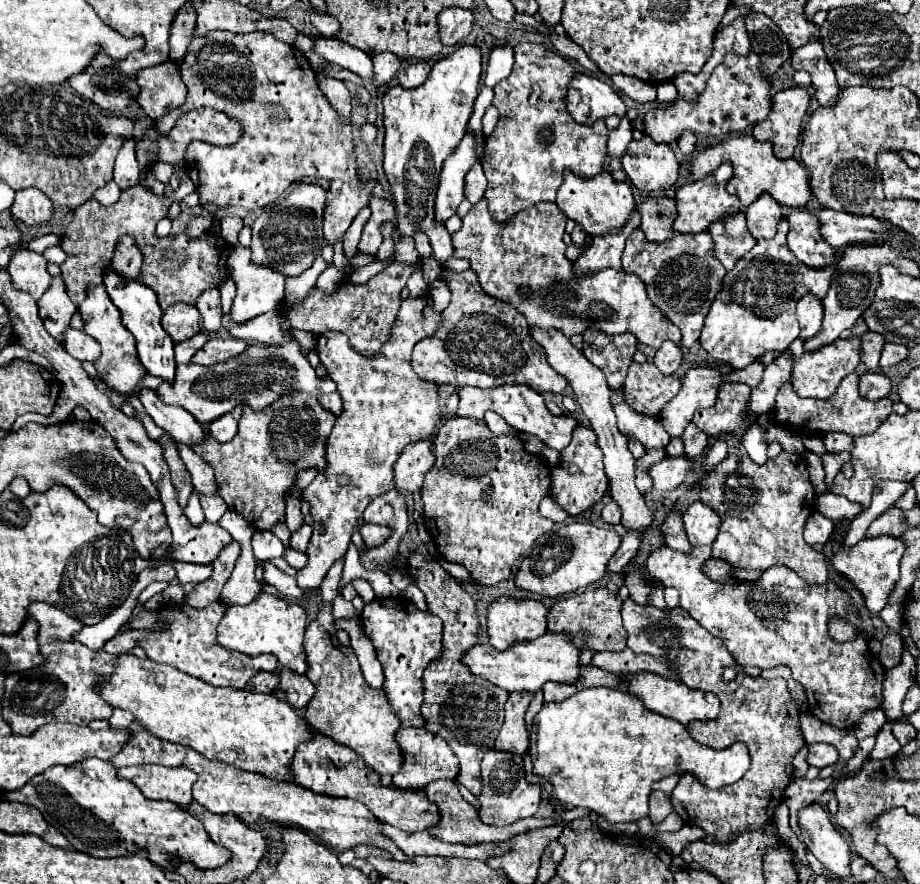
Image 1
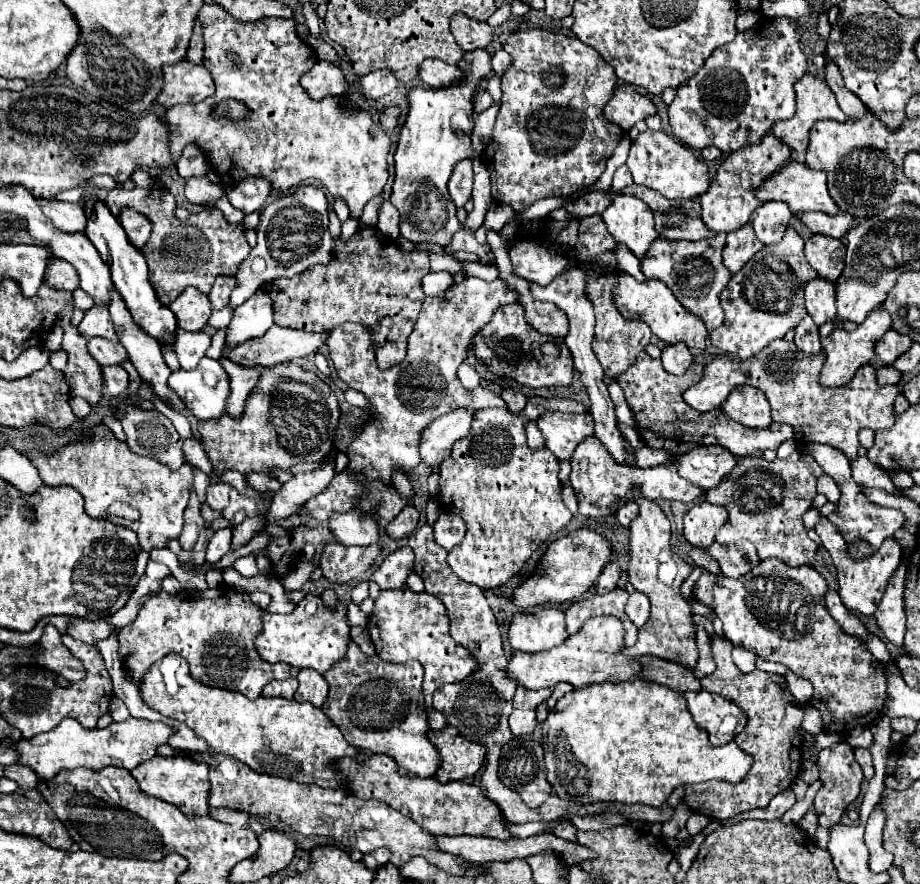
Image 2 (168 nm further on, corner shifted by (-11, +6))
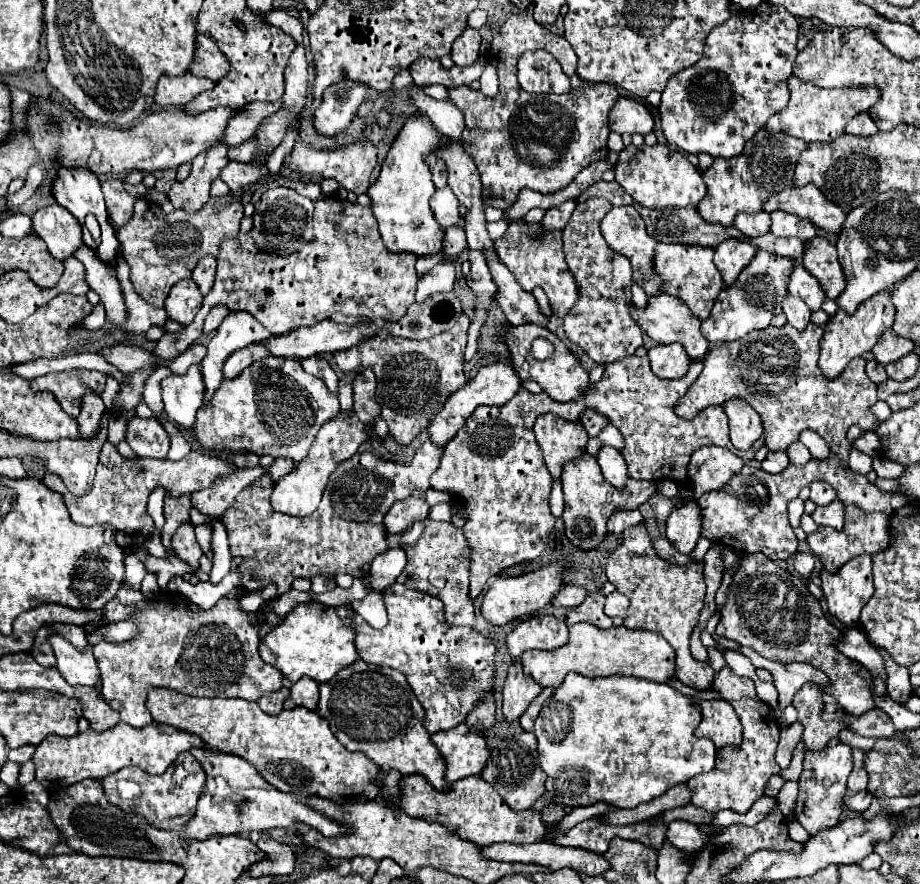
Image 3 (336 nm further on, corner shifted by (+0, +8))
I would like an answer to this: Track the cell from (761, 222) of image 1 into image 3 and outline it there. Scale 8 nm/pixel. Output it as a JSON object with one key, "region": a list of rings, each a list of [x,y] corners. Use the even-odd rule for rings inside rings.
{"region":[[[762,211],[762,213],[738,213],[736,215],[736,221],[734,221],[734,227],[740,229],[746,237],[756,237],[756,235],[766,235],[770,233],[770,225],[772,225],[772,219],[770,219],[770,213]]]}

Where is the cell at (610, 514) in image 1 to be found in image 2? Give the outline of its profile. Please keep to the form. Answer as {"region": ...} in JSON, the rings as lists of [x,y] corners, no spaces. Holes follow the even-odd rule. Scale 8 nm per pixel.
{"region":[[[635,501],[625,503],[625,505],[619,507],[619,511],[617,511],[617,519],[619,519],[619,523],[621,523],[623,527],[629,527],[629,523],[631,523],[637,515],[639,515],[639,505],[637,505]]]}

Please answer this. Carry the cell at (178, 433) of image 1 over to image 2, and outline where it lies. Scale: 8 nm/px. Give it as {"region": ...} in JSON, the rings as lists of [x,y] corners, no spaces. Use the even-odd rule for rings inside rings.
{"region":[[[115,289],[111,291],[111,299],[109,299],[107,309],[109,309],[109,313],[111,313],[111,321],[113,321],[113,325],[115,325],[115,333],[117,333],[119,341],[121,341],[121,345],[127,349],[127,353],[129,353],[129,357],[131,357],[131,363],[133,363],[135,369],[139,371],[141,379],[151,381],[151,387],[155,387],[155,393],[157,393],[159,397],[165,397],[167,401],[171,401],[175,409],[183,409],[183,403],[179,403],[179,397],[171,391],[171,387],[167,387],[167,377],[171,375],[171,369],[169,369],[167,363],[163,361],[159,341],[153,339],[151,335],[147,335],[147,333],[133,321],[129,309],[125,307],[125,301],[121,299],[121,295],[119,295]]]}

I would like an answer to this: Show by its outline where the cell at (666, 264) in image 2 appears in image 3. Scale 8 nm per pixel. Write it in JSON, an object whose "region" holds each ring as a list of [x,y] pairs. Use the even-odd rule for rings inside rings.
{"region":[[[658,243],[656,253],[652,257],[652,267],[656,271],[656,275],[662,279],[664,283],[664,293],[678,297],[680,301],[684,301],[688,305],[688,309],[698,315],[700,319],[708,319],[712,305],[720,293],[720,289],[724,287],[722,277],[716,269],[716,265],[712,263],[712,255],[714,249],[712,247],[702,247],[702,245],[664,245]]]}

